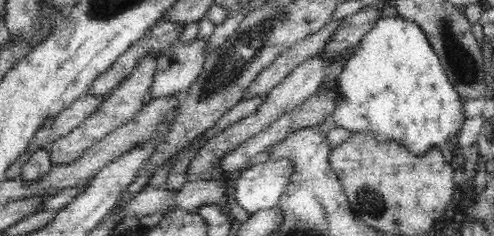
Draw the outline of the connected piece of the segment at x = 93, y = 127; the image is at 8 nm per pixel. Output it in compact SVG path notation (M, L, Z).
M147 57L141 59L136 71L129 78L125 78L118 86L109 91L102 101L102 104L88 115L85 123L75 127L69 135L65 135L55 140L50 150L52 164L68 164L79 159L83 153L92 148L99 140L104 139L115 129L122 127L125 123L133 120L137 112L144 106L143 97L150 89L151 82L156 71L156 57Z

